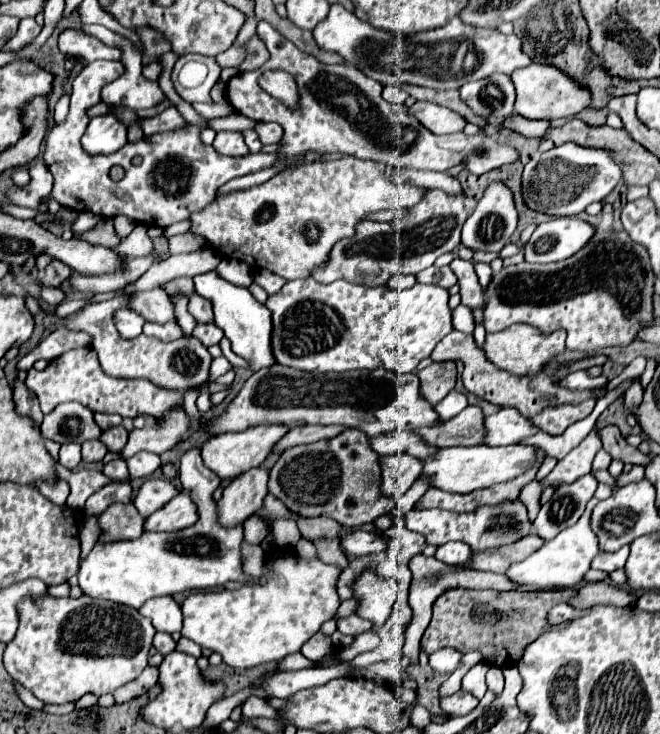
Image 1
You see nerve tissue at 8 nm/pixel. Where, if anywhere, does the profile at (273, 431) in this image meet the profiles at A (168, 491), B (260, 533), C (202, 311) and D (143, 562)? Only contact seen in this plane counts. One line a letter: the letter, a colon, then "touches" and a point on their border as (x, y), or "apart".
A: apart
B: apart
C: apart
D: touches (209, 467)

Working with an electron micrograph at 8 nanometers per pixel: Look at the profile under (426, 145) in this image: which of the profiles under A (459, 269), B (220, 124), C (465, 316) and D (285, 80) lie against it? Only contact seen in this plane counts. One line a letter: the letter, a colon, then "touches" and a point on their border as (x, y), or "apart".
A: apart
B: touches (241, 113)
C: apart
D: touches (272, 95)

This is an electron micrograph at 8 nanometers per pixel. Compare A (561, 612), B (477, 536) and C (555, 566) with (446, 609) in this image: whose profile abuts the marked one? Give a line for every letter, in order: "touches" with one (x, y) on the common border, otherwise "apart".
A: touches (547, 614)
B: apart
C: touches (554, 589)

